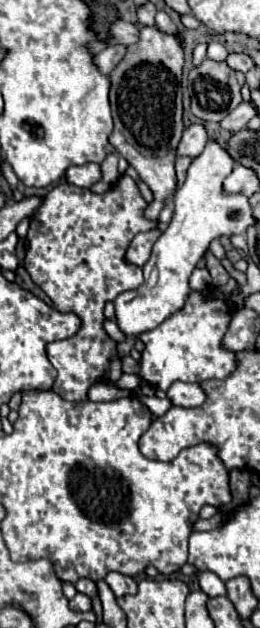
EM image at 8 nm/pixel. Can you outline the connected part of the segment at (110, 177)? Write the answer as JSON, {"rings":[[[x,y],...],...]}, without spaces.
{"rings":[[[117,153],[107,155],[107,159],[101,163],[101,175],[103,175],[103,177],[101,177],[101,181],[97,181],[97,183],[91,187],[91,191],[95,191],[95,193],[103,193],[103,191],[107,191],[107,189],[119,179],[117,159],[119,159]]]}

